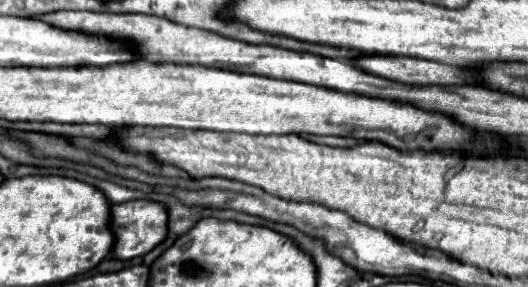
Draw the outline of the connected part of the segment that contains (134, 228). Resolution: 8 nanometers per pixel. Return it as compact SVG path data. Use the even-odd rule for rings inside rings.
M147 199L111 205L109 229L115 237L113 255L117 259L133 259L133 257L145 255L155 245L159 245L167 235L167 209L161 203L153 203L153 201L147 201Z

